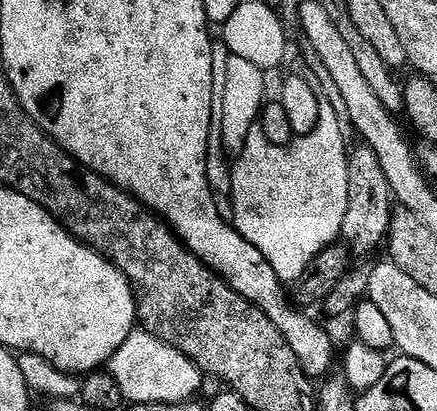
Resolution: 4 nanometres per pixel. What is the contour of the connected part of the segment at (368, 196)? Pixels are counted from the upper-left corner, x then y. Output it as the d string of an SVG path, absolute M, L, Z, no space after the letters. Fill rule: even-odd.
M366 147L352 148L347 154L347 170L349 171L349 207L345 211L345 223L341 234L342 244L356 258L366 258L373 249L384 242L387 228L391 224L393 211L393 194L389 187L389 179L385 179L377 155Z

